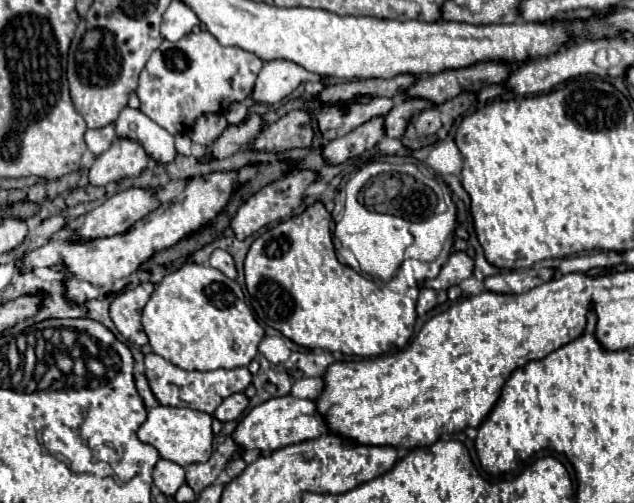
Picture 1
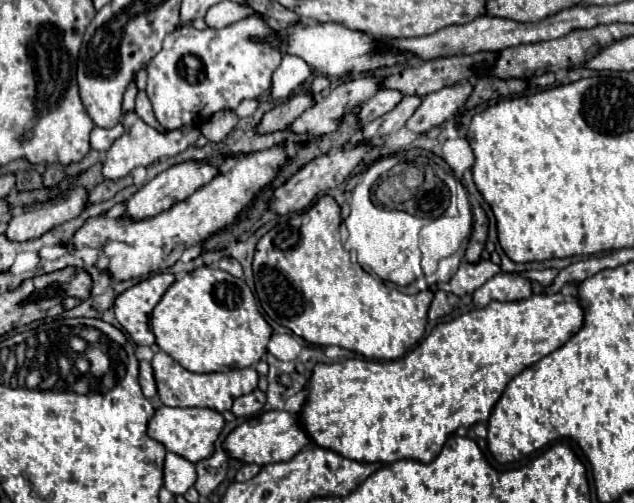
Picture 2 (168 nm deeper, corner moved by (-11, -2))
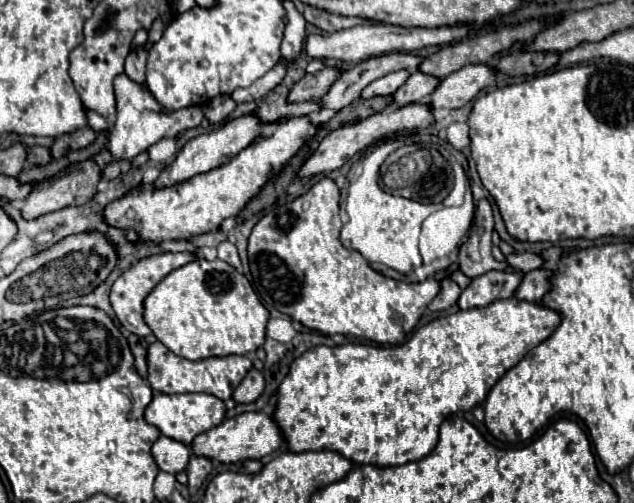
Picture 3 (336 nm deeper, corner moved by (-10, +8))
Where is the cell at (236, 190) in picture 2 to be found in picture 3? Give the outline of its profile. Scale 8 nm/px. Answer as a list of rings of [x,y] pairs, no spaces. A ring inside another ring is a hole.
[[[308,116],[288,118],[286,122],[280,122],[280,126],[274,130],[272,136],[258,138],[246,150],[234,156],[228,164],[218,166],[210,172],[196,174],[174,186],[144,190],[136,196],[128,194],[120,200],[114,200],[110,202],[110,206],[106,206],[104,218],[110,226],[128,228],[128,230],[132,228],[140,234],[144,242],[156,242],[156,244],[162,240],[178,240],[178,238],[188,240],[192,236],[218,230],[222,220],[238,216],[238,212],[254,196],[258,196],[258,192],[270,180],[270,176],[278,174],[282,166],[304,146],[304,142],[316,134],[316,130],[318,126],[312,124]]]

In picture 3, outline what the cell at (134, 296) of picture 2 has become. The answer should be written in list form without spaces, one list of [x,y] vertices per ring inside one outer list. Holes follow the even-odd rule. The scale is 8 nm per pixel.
[[[162,252],[162,254],[154,254],[154,256],[146,256],[142,260],[138,260],[130,270],[126,270],[114,284],[112,284],[112,292],[110,292],[110,302],[112,308],[116,312],[118,322],[132,334],[136,336],[148,336],[150,328],[146,326],[142,312],[144,312],[144,298],[152,292],[152,288],[172,270],[188,264],[196,260],[196,252]]]

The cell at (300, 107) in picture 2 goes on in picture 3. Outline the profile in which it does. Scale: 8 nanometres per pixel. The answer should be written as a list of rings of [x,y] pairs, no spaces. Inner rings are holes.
[[[326,66],[316,74],[306,74],[300,82],[296,82],[290,90],[290,102],[306,102],[306,100],[320,100],[330,86],[340,78],[342,70],[336,66]]]

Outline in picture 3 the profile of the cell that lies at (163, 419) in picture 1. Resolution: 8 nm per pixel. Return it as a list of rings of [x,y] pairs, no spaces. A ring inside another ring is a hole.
[[[154,394],[152,402],[144,412],[144,418],[148,424],[156,426],[164,436],[178,440],[182,444],[190,444],[196,434],[218,426],[224,420],[224,414],[224,402],[210,394]]]

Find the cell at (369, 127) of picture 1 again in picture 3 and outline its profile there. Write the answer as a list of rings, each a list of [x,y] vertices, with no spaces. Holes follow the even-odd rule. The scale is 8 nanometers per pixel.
[[[414,72],[408,76],[408,80],[404,82],[404,86],[398,88],[398,92],[394,94],[394,104],[396,106],[404,106],[404,104],[412,104],[412,102],[428,102],[432,92],[438,86],[438,78],[424,74],[424,72]]]

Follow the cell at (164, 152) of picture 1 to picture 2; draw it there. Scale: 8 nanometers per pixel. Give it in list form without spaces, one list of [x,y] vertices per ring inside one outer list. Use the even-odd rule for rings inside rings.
[[[139,92],[139,94],[137,94],[135,114],[137,114],[145,124],[149,124],[151,128],[155,128],[157,132],[161,132],[161,134],[167,132],[167,130],[157,122],[157,118],[155,118],[155,114],[153,114],[153,108],[151,108],[151,102],[149,102],[149,98],[147,98],[145,92]]]

